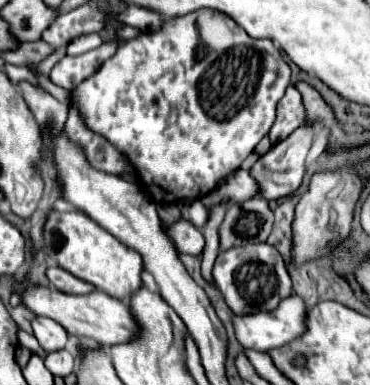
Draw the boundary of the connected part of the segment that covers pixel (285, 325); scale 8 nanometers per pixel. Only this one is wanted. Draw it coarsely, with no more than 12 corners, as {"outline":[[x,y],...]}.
{"outline":[[303,300],[271,312],[233,314],[243,348],[267,352],[305,332]]}

